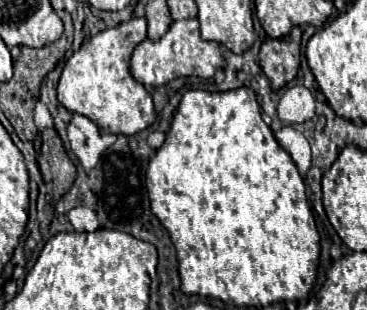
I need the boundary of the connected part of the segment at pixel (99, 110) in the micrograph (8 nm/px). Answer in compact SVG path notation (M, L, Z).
M131 18L87 40L65 64L57 84L59 102L75 114L83 114L111 134L133 136L155 122L151 94L131 76L129 58L133 48L147 38L145 18Z

